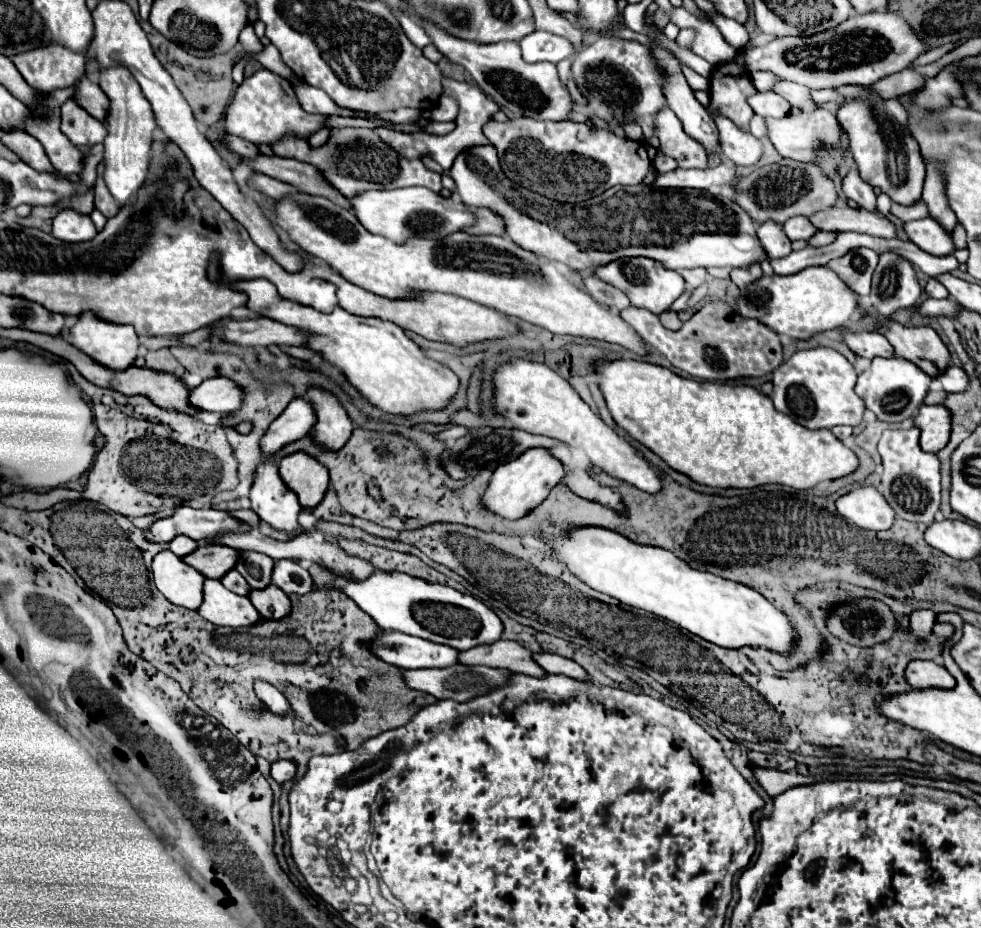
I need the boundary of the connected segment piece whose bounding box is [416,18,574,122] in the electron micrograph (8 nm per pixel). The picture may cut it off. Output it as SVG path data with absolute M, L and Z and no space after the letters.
M416 18L416 20L424 26L428 36L436 44L436 48L448 60L464 66L472 74L474 82L484 90L484 94L488 94L500 108L510 110L518 116L528 116L528 118L536 118L536 120L564 122L564 120L572 118L572 112L574 112L572 98L570 98L570 92L564 86L564 82L560 82L560 78L558 78L556 64L552 64L552 62L536 62L536 64L526 62L522 58L518 42L498 42L498 44L464 42L460 38L446 34L444 30L436 28L430 22L424 22L420 18Z

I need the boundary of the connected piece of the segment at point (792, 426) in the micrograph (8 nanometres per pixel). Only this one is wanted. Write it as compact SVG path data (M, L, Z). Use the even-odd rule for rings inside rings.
M636 360L596 362L600 388L616 424L634 440L658 454L672 470L710 488L756 488L782 484L794 490L814 488L822 480L850 476L858 468L856 454L830 430L804 430L790 416L780 414L772 400L752 386L730 386L680 378L674 372Z

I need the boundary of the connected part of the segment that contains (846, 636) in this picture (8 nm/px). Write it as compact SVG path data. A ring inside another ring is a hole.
M858 600L838 606L828 616L828 630L848 644L874 646L890 640L896 620L880 600Z

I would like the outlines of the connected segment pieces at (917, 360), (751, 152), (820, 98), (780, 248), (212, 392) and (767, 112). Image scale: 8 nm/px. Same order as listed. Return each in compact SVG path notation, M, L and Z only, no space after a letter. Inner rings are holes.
M880 324L880 328L876 328L876 332L880 332L882 336L886 336L886 340L890 340L890 344L894 346L894 356L904 358L904 360L910 360L912 364L916 364L928 376L936 376L936 364L932 360L936 360L936 342L942 342L942 340L940 340L940 336L930 326Z
M712 112L712 120L718 128L720 152L738 166L754 166L762 156L762 144L750 132L740 130L730 118Z
M832 89L812 90L811 97L819 104L840 98L839 94Z
M764 222L758 226L756 236L758 236L768 260L778 260L778 258L784 258L792 252L792 248L790 248L792 242L784 236L784 230L780 224Z
M228 378L204 380L198 388L190 390L188 402L192 408L216 414L230 414L240 408L244 392Z
M758 92L758 94L754 94L754 96L748 98L748 104L760 116L784 118L790 112L790 104L782 96L774 94L774 92Z

